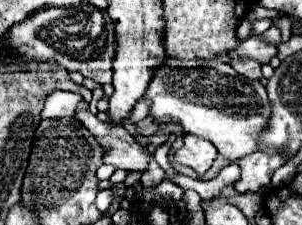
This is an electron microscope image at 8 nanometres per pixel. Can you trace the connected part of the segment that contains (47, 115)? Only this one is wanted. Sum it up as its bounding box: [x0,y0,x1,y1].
[41,91,81,119]

